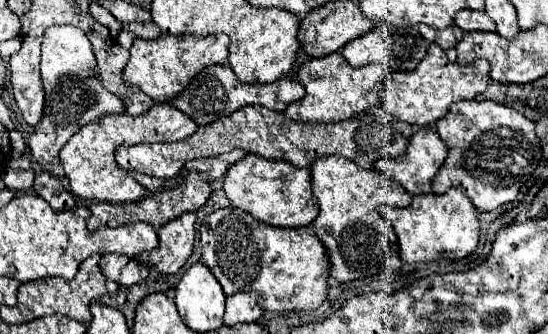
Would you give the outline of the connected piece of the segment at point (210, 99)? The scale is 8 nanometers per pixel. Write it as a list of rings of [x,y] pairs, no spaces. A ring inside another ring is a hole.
[[[210,65],[210,67],[202,69],[190,81],[190,85],[178,97],[174,97],[170,103],[174,107],[178,107],[182,113],[186,113],[190,119],[194,119],[198,125],[208,125],[212,121],[218,121],[218,119],[234,113],[236,109],[240,109],[244,105],[264,105],[272,111],[284,111],[290,103],[300,101],[302,97],[304,97],[304,87],[286,77],[282,77],[274,83],[266,83],[266,85],[260,85],[260,83],[248,85],[248,83],[240,83],[228,65]]]

